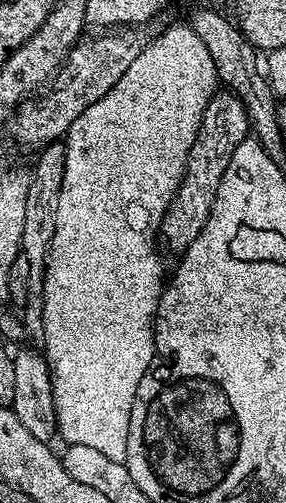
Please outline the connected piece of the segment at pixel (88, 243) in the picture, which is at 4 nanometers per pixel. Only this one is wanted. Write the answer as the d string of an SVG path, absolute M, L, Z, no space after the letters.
M188 24L172 26L165 34L160 34L157 38L153 37L147 48L134 60L134 63L126 68L126 72L128 78L124 78L124 82L118 80L120 90L110 88L110 92L106 92L106 96L102 96L97 102L90 104L90 108L86 108L82 112L82 116L78 116L78 120L74 120L70 124L68 133L62 142L65 146L65 174L61 184L61 194L58 196L54 238L52 247L49 248L48 265L45 268L42 329L42 337L44 336L42 354L51 370L53 400L57 416L56 428L59 437L64 437L68 446L87 444L89 448L103 452L109 460L122 463L126 460L130 412L136 399L138 384L142 384L142 376L152 367L152 358L156 355L154 323L160 297L166 285L164 262L156 255L156 238L158 240L158 231L161 229L163 216L183 178L187 153L190 152L190 146L194 143L206 104L218 90L214 60L210 60L210 52L207 51L206 44L202 44L202 36L194 33L191 25Z

